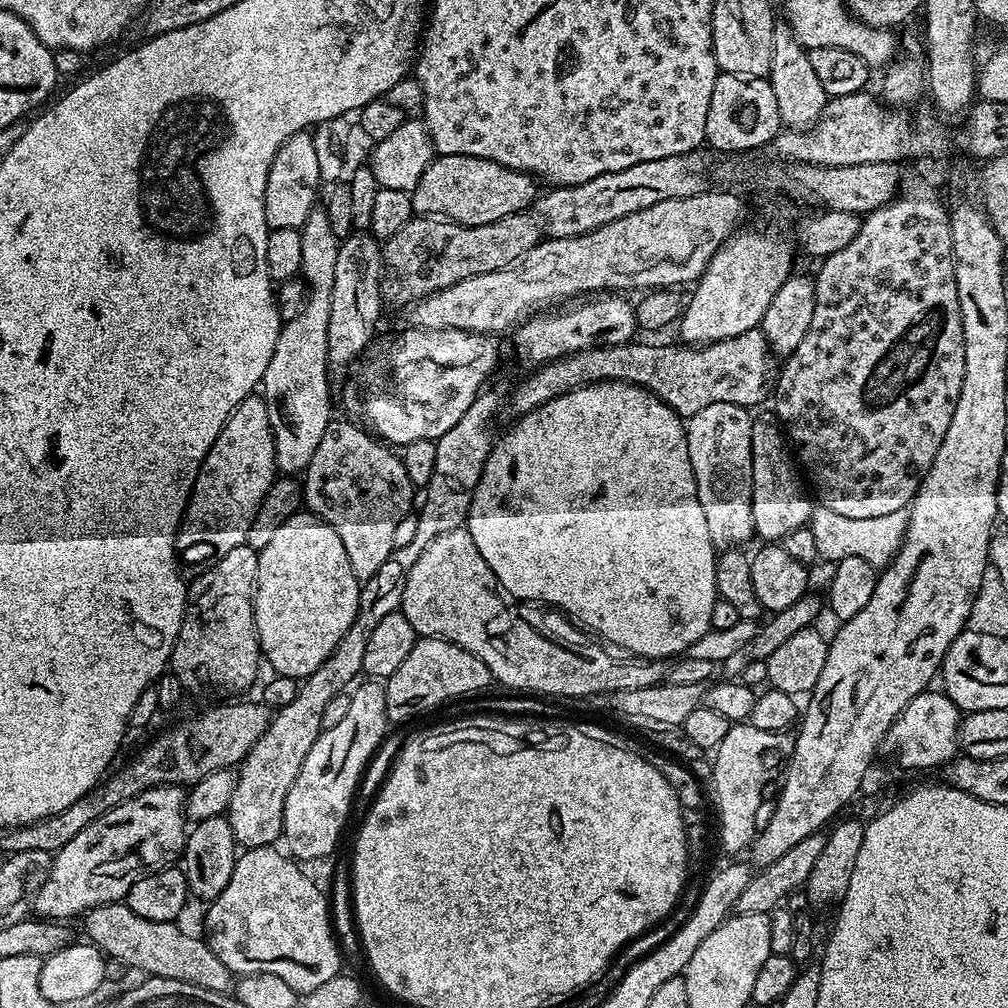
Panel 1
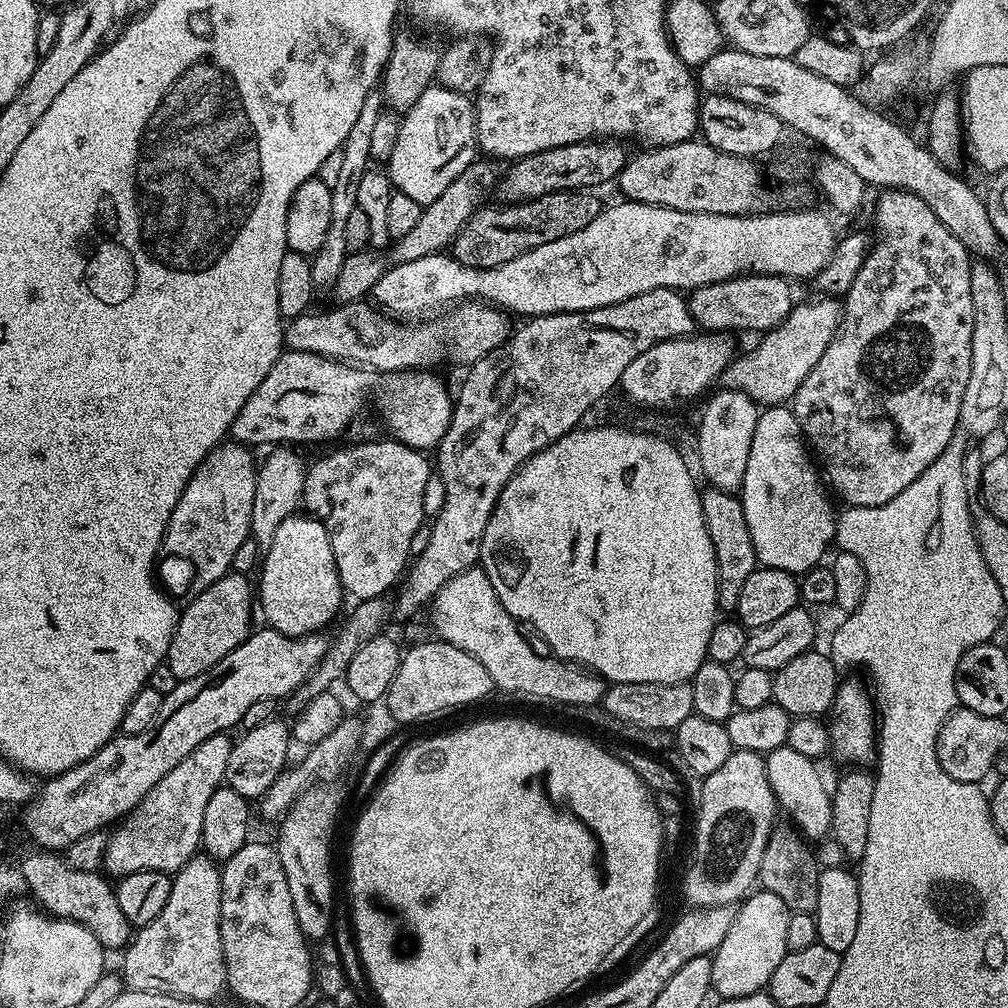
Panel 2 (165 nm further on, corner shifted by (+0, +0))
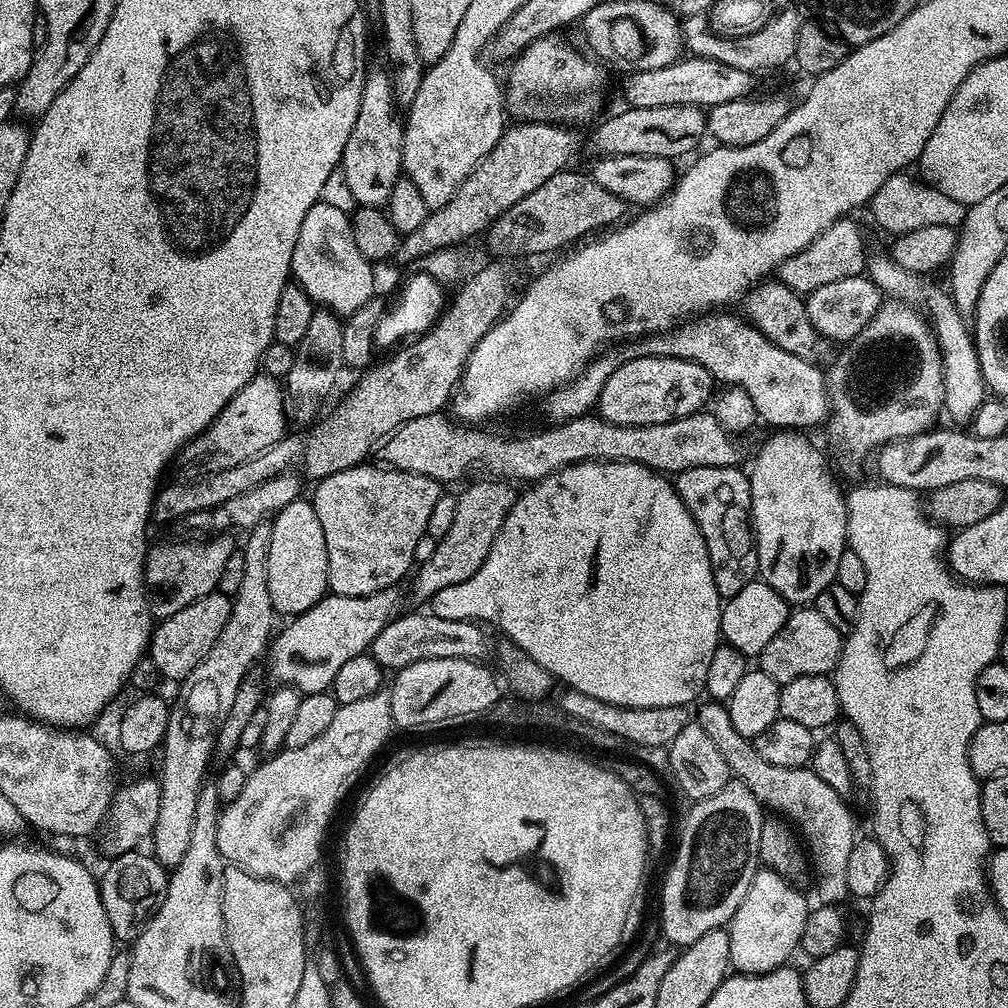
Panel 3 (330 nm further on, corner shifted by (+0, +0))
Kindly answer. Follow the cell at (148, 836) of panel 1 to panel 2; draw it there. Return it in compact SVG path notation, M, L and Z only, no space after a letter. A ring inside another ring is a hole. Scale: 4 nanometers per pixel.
M227 735L212 736L198 746L138 806L111 829L112 837L103 845L102 868L109 877L123 878L135 872L174 874L201 847L202 818L210 794L225 783L226 762L230 762L233 743ZM105 869L105 870L104 870ZM108 872L109 873L108 873ZM112 875L112 876L111 876Z

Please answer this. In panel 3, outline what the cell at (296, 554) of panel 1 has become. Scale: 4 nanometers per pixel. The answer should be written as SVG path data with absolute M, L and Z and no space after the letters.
M308 498L290 502L290 506L276 513L271 526L268 559L270 602L281 617L300 616L328 592L326 537L318 523L318 514L314 514L314 506Z

